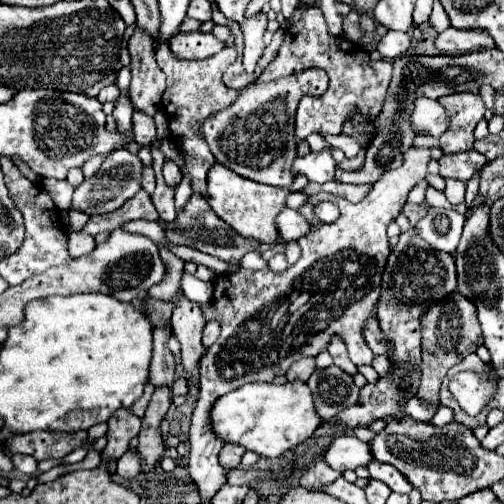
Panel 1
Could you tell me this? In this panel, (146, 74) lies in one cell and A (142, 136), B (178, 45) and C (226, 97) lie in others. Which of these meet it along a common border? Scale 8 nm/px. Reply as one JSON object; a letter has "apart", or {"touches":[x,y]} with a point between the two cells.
{"A":{"touches":[144,113]},"B":"apart","C":{"touches":[164,76]}}

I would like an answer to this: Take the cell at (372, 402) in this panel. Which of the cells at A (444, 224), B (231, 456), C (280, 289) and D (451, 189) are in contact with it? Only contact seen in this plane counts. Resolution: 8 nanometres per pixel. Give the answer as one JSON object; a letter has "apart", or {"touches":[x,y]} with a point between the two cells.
{"A":{"touches":[430,245]},"B":"apart","C":{"touches":[381,282]},"D":"apart"}

